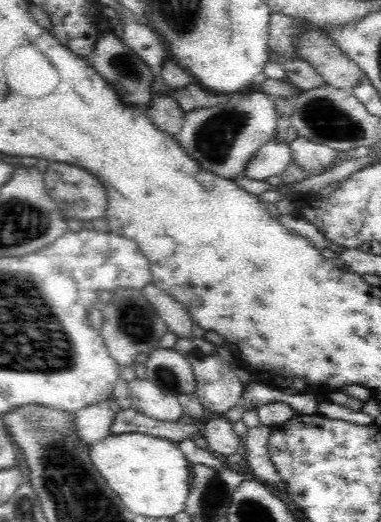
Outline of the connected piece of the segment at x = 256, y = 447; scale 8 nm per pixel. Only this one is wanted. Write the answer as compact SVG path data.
M263 424L257 427L248 427L244 438L246 454L243 456L243 460L248 462L257 479L278 485L277 488L287 491L268 452L270 433L271 427Z

